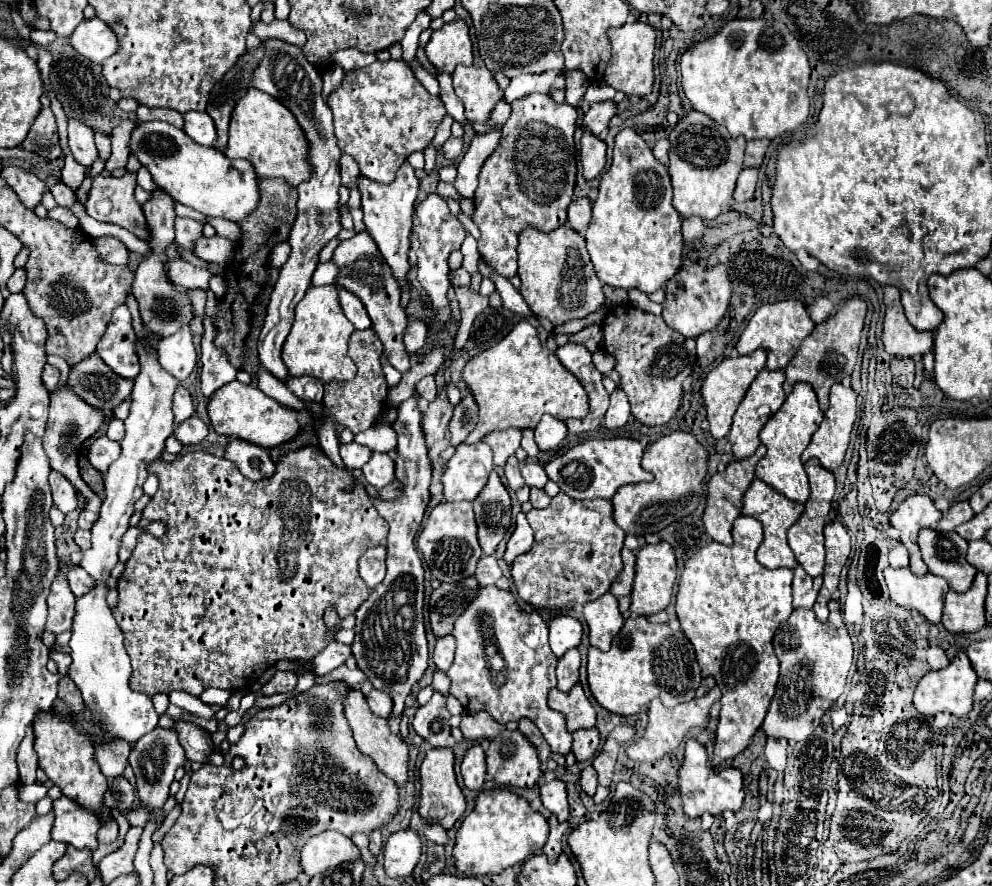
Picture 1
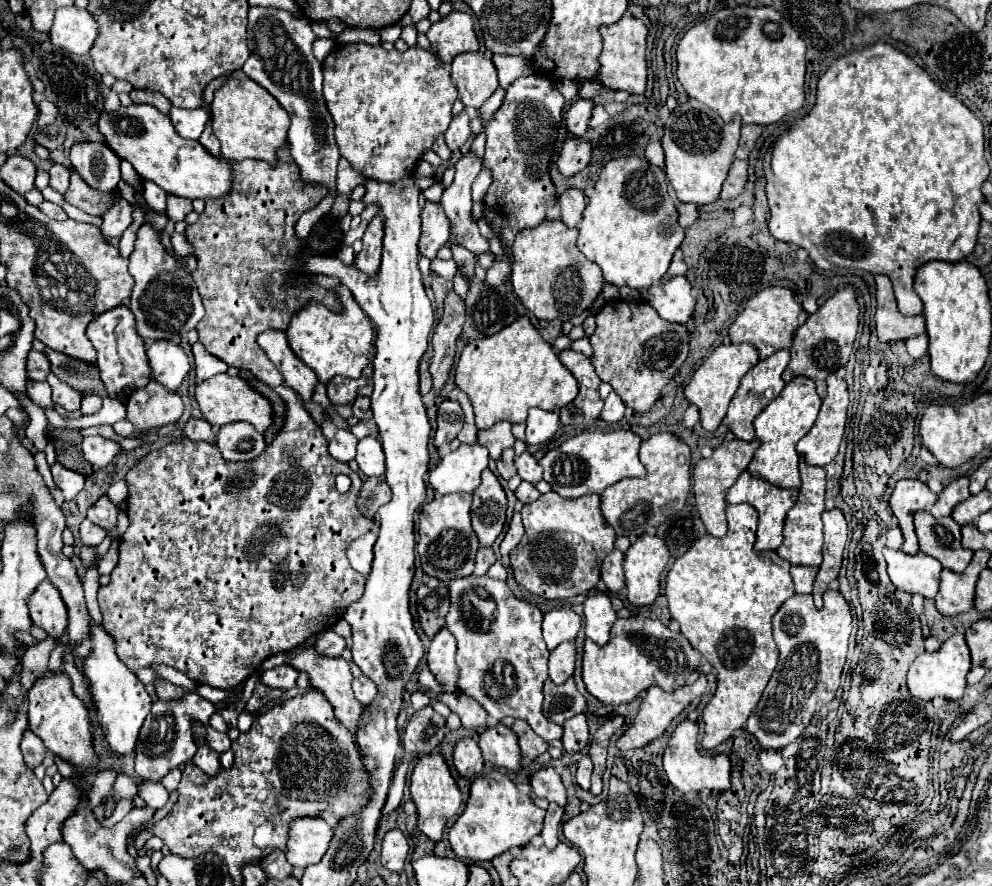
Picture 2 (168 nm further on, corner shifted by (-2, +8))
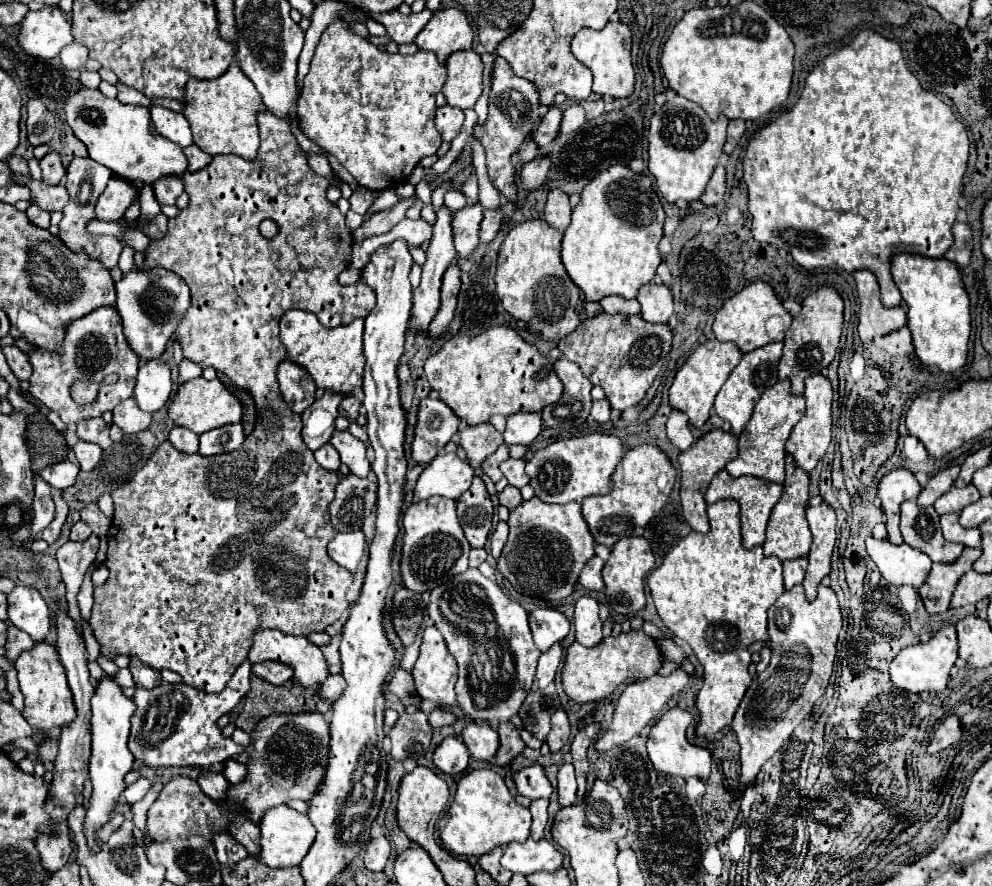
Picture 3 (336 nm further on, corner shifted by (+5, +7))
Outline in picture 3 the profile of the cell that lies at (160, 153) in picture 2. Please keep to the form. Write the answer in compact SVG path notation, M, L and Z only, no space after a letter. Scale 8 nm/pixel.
M80 89L66 105L66 121L88 147L88 155L126 181L152 185L162 177L182 177L188 171L182 147L166 141L154 131L152 117L146 107L124 105L118 99L108 99L100 91Z

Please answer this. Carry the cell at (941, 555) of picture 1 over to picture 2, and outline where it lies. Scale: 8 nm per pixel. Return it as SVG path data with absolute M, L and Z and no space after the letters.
M915 512L913 524L919 550L937 558L953 572L963 572L969 566L973 552L961 546L961 528L953 518L933 518L929 512Z

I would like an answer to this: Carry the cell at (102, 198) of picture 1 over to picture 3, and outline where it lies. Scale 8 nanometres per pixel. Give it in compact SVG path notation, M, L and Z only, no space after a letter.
M14 173L12 177L14 177L14 181L18 185L30 187L32 189L32 203L38 203L38 207L42 207L42 209L46 209L50 213L52 211L62 211L68 205L68 201L70 201L70 195L68 195L64 185L50 187L50 185L46 185L42 181L34 181L34 179L28 181L28 179L24 179L18 173Z

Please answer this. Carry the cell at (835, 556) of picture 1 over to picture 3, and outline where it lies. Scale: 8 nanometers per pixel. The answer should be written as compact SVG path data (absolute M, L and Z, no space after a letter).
M822 501L820 505L808 505L806 519L810 523L814 541L812 541L812 549L808 555L810 563L808 563L802 585L806 591L806 599L814 601L816 587L830 573L830 559L832 559L832 551L836 545L836 513L828 503Z

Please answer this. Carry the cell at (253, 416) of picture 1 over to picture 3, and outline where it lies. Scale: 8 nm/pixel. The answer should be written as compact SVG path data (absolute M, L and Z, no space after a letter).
M192 379L180 385L178 393L174 395L172 403L170 403L170 417L172 421L176 421L176 425L180 427L188 427L194 433L206 433L210 429L228 425L228 423L242 423L242 405L240 401L222 385L220 379Z

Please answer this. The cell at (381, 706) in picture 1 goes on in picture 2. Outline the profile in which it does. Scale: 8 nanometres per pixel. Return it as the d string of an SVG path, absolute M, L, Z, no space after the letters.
M359 676L359 678L353 678L353 694L359 704L367 706L377 696L377 686L369 678Z

